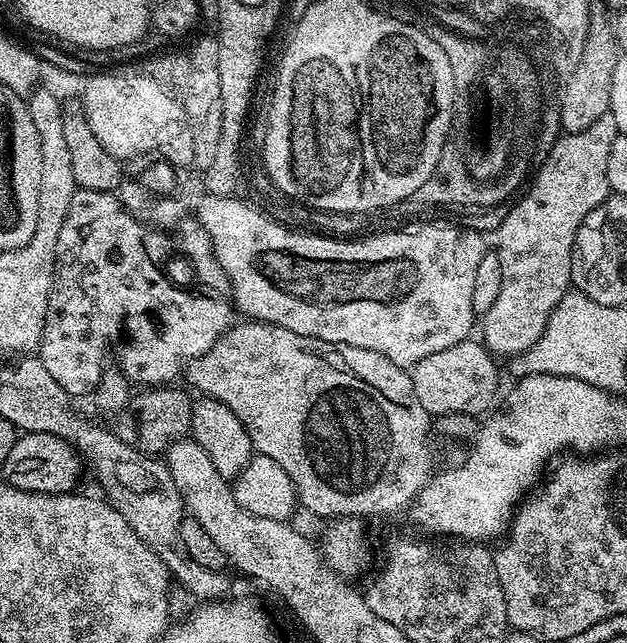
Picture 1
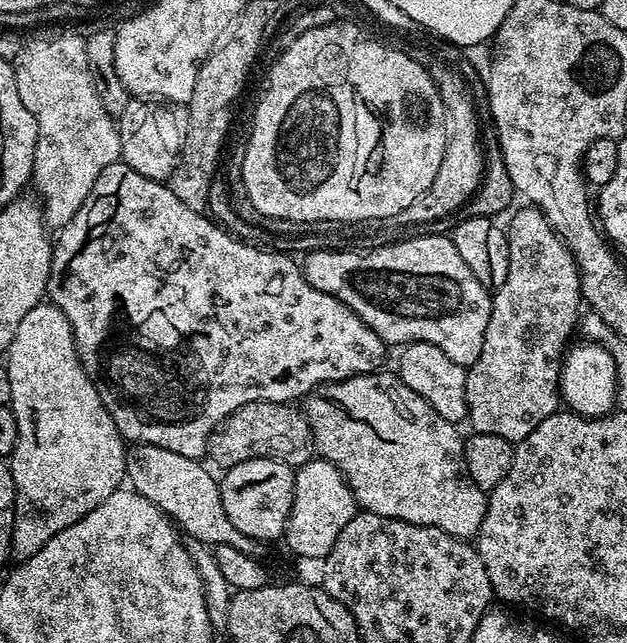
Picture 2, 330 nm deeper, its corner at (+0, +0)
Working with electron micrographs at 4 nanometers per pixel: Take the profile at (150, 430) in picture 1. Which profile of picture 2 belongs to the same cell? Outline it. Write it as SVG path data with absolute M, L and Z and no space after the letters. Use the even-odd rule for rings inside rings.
M269 400L250 402L236 412L226 417L220 425L216 426L208 440L207 455L216 464L221 464L221 469L227 470L238 462L246 462L250 458L274 458L283 464L299 466L313 459L314 445L312 442L312 428L308 424L308 417L299 407L291 403L275 404Z

